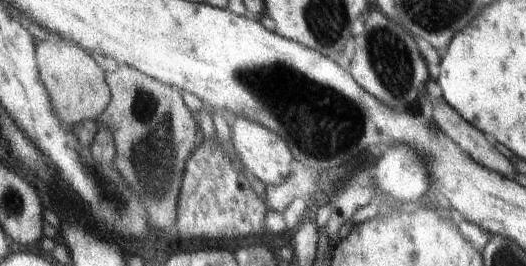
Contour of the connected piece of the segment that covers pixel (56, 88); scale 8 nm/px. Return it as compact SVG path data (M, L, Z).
M49 38L38 41L37 57L41 77L53 97L53 105L61 121L75 126L83 121L99 121L111 105L113 93L107 81L107 71L97 65L90 53L67 40Z

